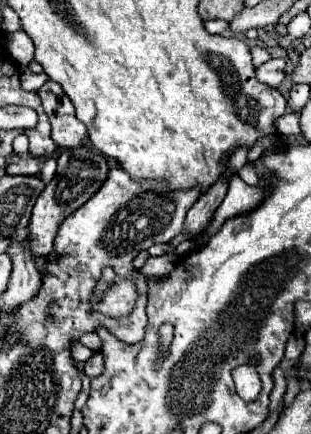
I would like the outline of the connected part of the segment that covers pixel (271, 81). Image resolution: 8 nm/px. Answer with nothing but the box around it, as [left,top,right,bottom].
[255,58,285,88]

